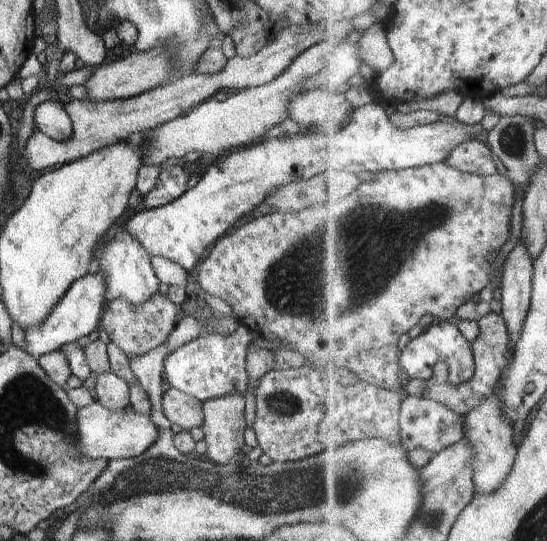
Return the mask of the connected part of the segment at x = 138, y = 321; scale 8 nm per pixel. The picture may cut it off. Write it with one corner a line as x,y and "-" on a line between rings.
159,291
142,304
131,303
124,297
105,302
101,326
107,336
129,359
156,350
176,328
184,310
173,304

